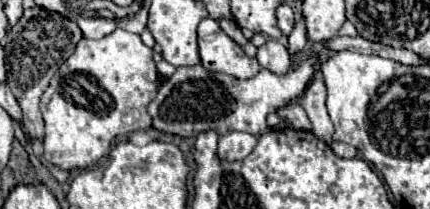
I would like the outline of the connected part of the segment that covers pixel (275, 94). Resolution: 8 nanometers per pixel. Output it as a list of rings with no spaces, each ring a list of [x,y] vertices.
[[[317,56],[303,60],[295,70],[287,72],[285,76],[271,74],[261,70],[255,78],[239,80],[227,74],[209,72],[201,64],[197,66],[183,66],[163,84],[157,96],[149,102],[147,112],[153,118],[153,128],[165,134],[177,134],[181,138],[195,138],[201,132],[213,130],[219,136],[231,130],[241,130],[249,134],[263,134],[267,132],[267,114],[275,112],[277,108],[295,102],[307,88],[307,82],[313,76],[313,66]]]

